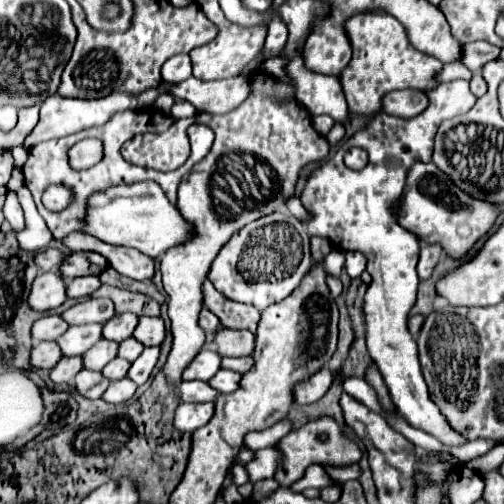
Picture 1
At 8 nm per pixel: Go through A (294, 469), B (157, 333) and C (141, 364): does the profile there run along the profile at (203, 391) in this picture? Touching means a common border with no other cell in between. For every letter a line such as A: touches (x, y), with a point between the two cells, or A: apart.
A: apart
B: apart
C: apart

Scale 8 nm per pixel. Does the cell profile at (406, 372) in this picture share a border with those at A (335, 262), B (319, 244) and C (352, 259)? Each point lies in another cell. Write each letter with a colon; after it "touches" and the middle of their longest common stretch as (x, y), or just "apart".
A: touches (339, 248)
B: touches (323, 237)
C: touches (362, 254)

